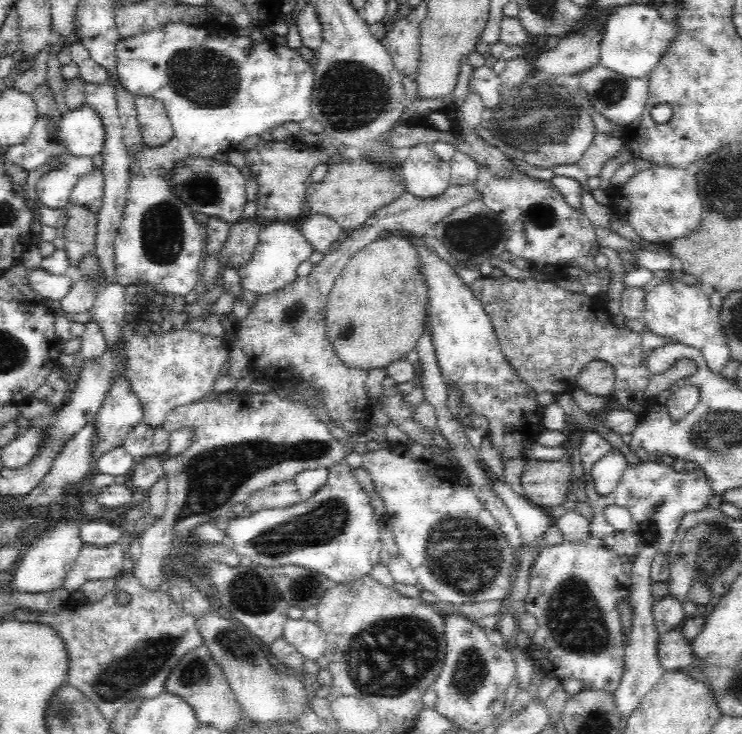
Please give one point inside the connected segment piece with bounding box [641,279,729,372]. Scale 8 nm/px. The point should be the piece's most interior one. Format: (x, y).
(682, 312)

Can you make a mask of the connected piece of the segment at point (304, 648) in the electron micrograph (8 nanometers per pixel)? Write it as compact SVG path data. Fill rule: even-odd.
M289 618L283 638L310 662L317 662L326 653L327 641L324 632L310 620Z

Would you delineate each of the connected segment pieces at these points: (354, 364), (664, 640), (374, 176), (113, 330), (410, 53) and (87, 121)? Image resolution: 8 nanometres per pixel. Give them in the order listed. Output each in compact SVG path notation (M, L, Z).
M392 233L389 238L378 239L376 242L360 250L360 252L357 252L353 258L350 258L348 264L344 266L343 272L338 274L338 278L333 282L332 288L329 290L324 307L323 319L325 322L325 337L342 366L354 371L384 370L384 368L388 368L390 364L394 364L394 362L406 358L412 350L418 348L418 342L420 342L420 338L424 336L424 332L426 332L426 328L428 328L429 325L429 310L427 306L426 285L424 284L424 279L420 277L414 245L409 238L397 233Z
M676 630L662 634L658 638L656 656L662 671L677 671L691 661L690 642L684 641Z
M343 161L339 165L330 166L327 176L322 182L312 182L306 190L304 212L306 217L328 216L341 230L351 233L366 224L376 212L388 206L403 195L402 183L391 180L386 172L379 171L366 161Z
M120 283L106 284L100 288L96 302L90 309L92 317L100 323L107 344L114 343L119 337L118 327L128 307L124 304L125 286Z
M418 6L411 9L410 14L405 18L390 23L386 35L381 39L382 44L386 47L386 50L392 57L394 66L400 71L400 74L404 78L408 78L410 82L416 84L418 82L418 62L419 62L419 36L420 36L420 24L422 14L418 14Z
M90 105L70 111L58 128L57 142L66 145L73 156L102 154L106 140L105 122Z

